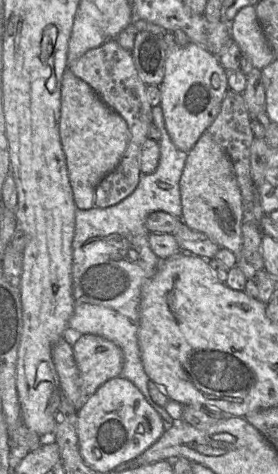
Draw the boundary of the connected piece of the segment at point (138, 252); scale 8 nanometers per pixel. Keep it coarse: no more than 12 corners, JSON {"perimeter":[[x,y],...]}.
{"perimeter":[[160,106],[156,170],[120,203],[75,213],[68,327],[114,342],[150,396],[142,288],[161,259],[147,216],[182,217],[177,149]]}

